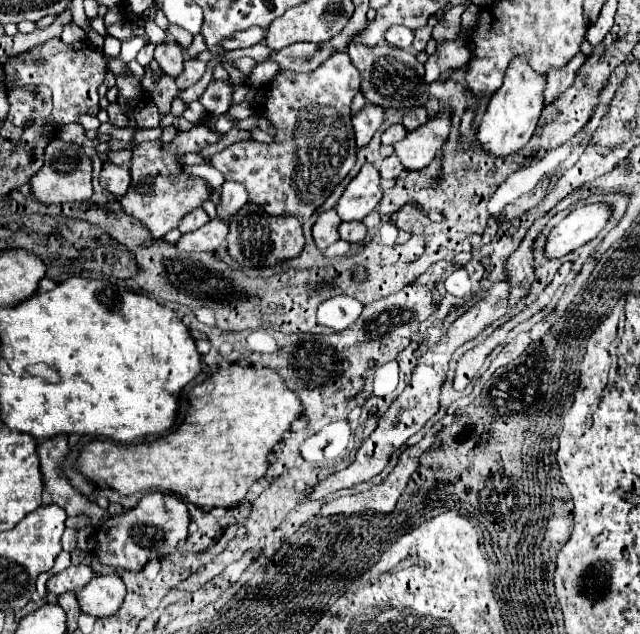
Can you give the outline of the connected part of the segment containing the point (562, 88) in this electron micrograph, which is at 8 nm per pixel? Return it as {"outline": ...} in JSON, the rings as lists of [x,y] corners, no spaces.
{"outline":[[[580,52],[570,66],[566,66],[566,70],[554,70],[548,74],[548,82],[546,82],[546,90],[544,90],[544,104],[552,104],[562,92],[566,92],[572,84],[574,84],[574,76],[578,72],[578,68],[584,64],[584,54]]]}

